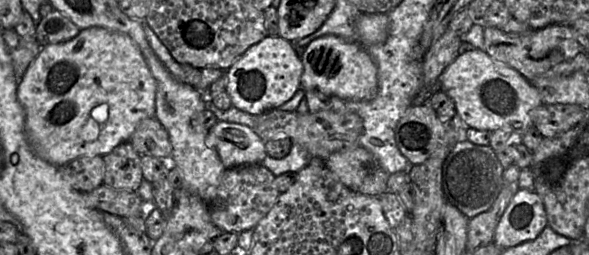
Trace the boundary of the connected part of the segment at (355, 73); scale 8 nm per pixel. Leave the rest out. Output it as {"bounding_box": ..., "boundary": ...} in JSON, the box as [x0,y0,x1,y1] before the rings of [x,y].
{"bounding_box":[301,35,378,100],"boundary":[[[335,35],[314,39],[301,56],[304,71],[301,88],[305,91],[318,90],[328,96],[343,100],[372,100],[378,91],[377,66],[369,52],[360,44]]]}

